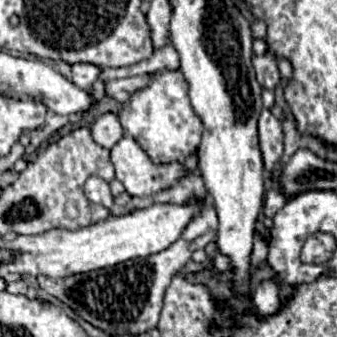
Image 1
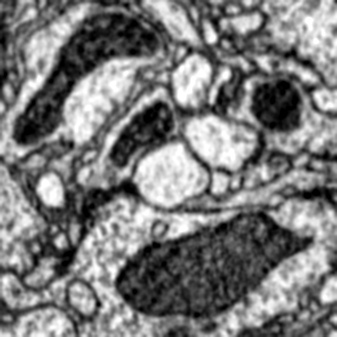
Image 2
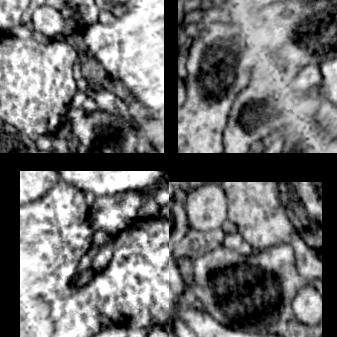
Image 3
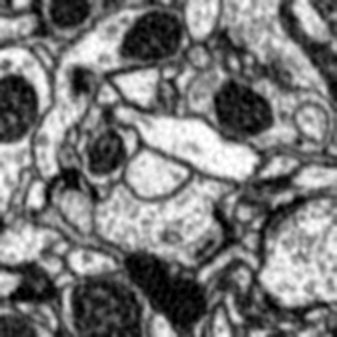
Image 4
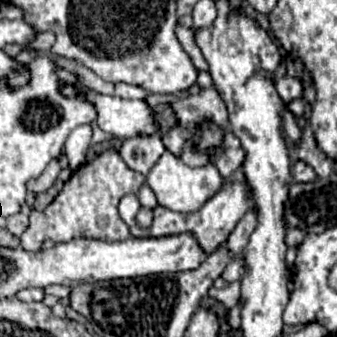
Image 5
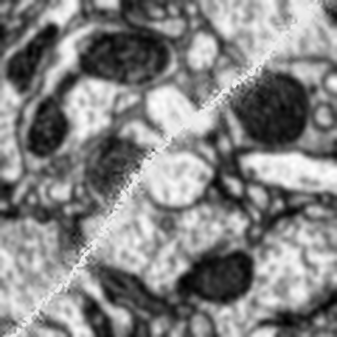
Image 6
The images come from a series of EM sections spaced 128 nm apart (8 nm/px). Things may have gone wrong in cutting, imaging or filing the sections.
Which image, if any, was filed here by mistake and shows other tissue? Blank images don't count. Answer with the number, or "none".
none

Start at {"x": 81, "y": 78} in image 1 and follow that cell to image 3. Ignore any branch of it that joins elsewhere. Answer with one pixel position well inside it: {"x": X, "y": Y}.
{"x": 310, "y": 78}

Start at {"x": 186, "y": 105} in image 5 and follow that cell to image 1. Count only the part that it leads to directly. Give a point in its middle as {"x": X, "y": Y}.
{"x": 122, "y": 90}

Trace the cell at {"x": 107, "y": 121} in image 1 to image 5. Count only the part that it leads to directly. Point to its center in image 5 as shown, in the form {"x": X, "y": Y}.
{"x": 140, "y": 152}

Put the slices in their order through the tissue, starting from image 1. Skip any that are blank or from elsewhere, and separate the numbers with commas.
1, 5, 4, 3, 6, 2

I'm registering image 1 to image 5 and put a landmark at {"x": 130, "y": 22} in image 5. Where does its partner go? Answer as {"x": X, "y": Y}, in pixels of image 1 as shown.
{"x": 91, "y": 10}

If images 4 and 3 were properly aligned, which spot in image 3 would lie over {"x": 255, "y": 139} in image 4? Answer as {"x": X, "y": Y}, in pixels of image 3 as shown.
{"x": 251, "y": 326}

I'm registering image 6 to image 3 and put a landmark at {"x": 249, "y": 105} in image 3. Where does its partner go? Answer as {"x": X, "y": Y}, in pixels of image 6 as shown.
{"x": 50, "y": 118}

